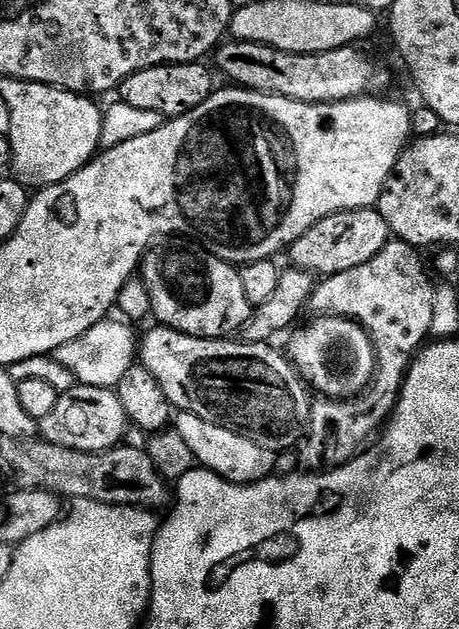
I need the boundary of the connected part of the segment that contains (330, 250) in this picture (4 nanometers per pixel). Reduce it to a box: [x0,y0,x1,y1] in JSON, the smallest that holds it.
[287,207,391,277]

